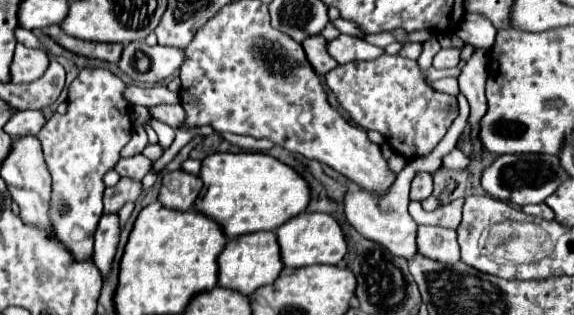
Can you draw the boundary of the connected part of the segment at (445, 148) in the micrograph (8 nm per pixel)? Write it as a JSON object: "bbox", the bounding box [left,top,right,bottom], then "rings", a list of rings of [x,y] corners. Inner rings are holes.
{"bbox":[344,93,468,259],"rings":[[[458,93],[458,105],[460,105],[460,115],[458,119],[452,123],[450,131],[446,133],[444,141],[436,147],[436,151],[432,151],[428,157],[422,157],[422,159],[412,159],[402,171],[400,175],[396,177],[396,183],[392,183],[392,191],[388,191],[388,195],[384,195],[384,199],[372,199],[372,195],[368,195],[368,191],[348,191],[344,195],[344,213],[346,213],[346,219],[348,223],[360,233],[364,235],[366,239],[372,239],[384,247],[388,247],[394,255],[400,255],[400,257],[406,257],[410,259],[414,253],[416,253],[416,223],[414,219],[408,215],[408,203],[410,203],[410,197],[408,197],[408,191],[410,191],[410,183],[412,179],[416,177],[416,173],[420,171],[426,171],[426,173],[432,173],[436,169],[442,167],[442,159],[444,155],[448,155],[454,147],[456,147],[456,141],[460,137],[460,133],[464,131],[466,127],[466,119],[468,119],[468,101],[464,99],[462,93]]]}

